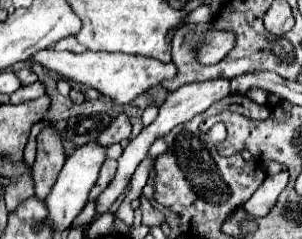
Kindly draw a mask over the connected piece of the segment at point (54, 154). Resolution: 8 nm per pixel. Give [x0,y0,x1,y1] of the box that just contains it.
[32,127,64,201]

